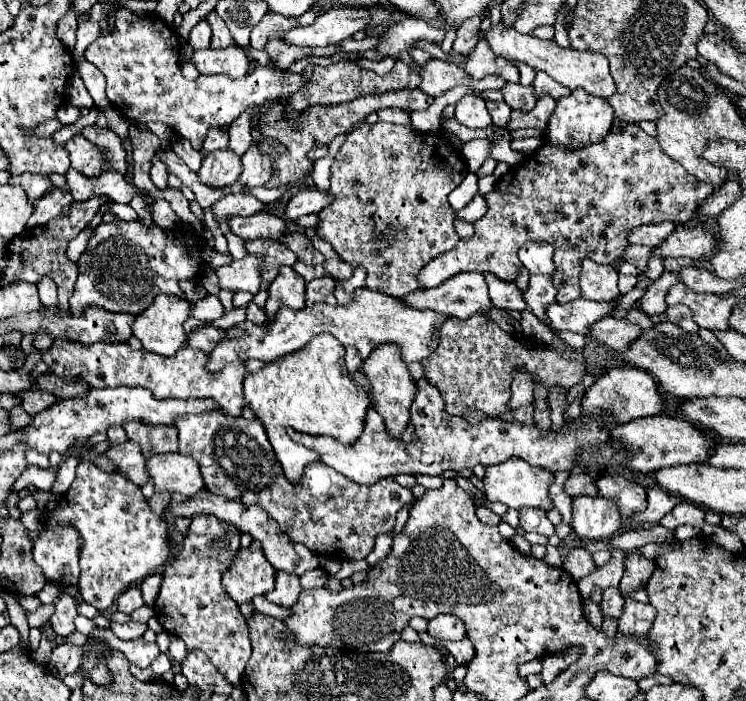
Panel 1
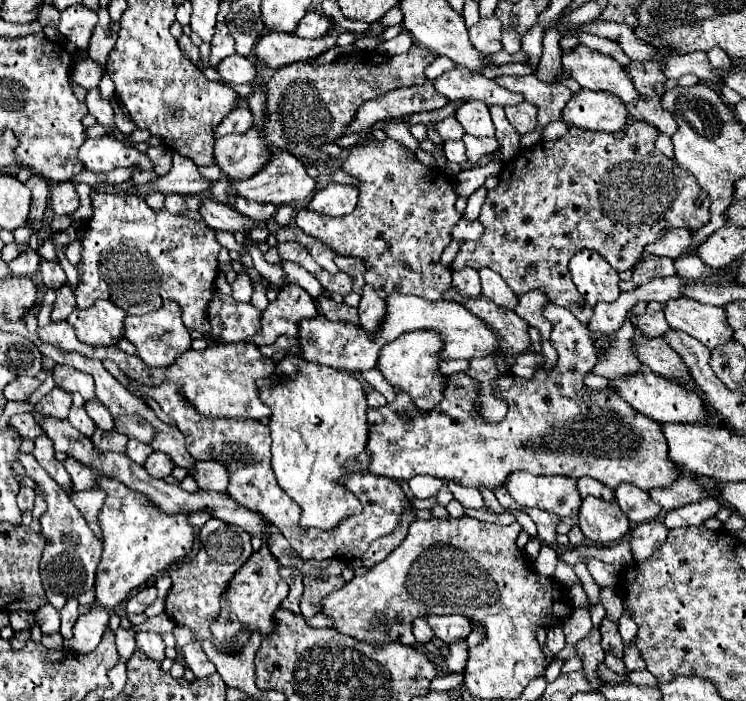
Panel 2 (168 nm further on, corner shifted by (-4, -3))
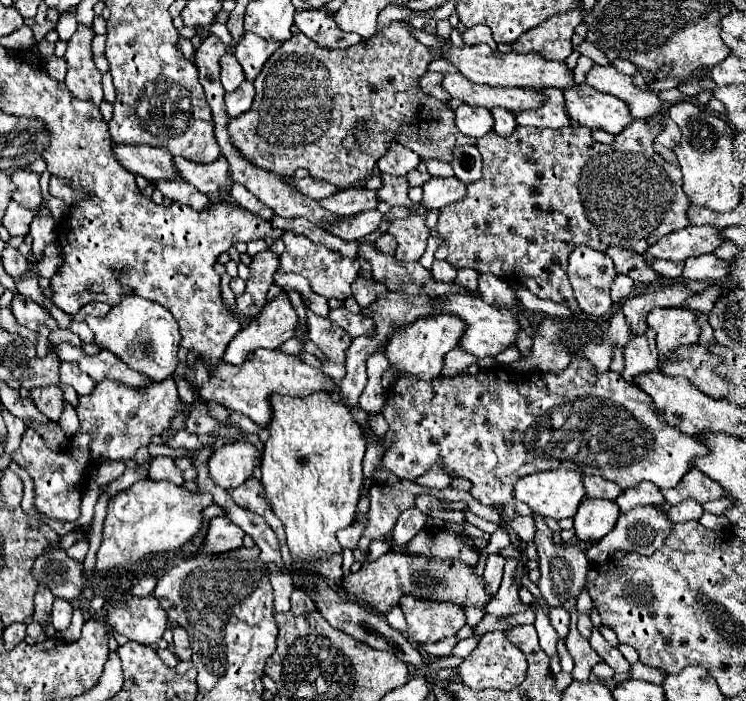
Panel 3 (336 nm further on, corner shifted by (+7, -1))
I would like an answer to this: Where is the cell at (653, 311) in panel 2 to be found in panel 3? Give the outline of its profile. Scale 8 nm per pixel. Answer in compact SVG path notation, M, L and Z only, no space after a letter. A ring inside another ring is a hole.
M646 326L644 334L632 334L624 346L624 370L622 378L632 382L636 374L652 372L658 368L658 350L652 328Z

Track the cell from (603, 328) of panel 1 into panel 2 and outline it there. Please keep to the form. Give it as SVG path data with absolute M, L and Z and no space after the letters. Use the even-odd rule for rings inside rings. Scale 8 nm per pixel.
M635 332L635 350L643 364L647 364L655 374L663 378L673 378L679 382L693 382L683 358L665 342L665 338L647 340Z

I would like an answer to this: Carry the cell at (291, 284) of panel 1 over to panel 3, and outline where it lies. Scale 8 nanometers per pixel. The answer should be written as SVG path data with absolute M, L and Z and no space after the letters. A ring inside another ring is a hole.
M282 292L278 298L264 306L260 316L252 324L236 334L236 338L228 344L222 360L228 364L242 364L244 358L248 358L248 354L256 348L276 350L280 348L280 344L294 336L296 324L296 308L292 306L288 294Z

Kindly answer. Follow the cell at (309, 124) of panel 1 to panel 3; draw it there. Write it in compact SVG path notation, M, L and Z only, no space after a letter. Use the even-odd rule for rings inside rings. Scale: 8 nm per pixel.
M426 72L426 74L420 78L420 90L424 90L424 94L428 94L428 96L432 96L432 98L436 98L436 100L446 102L446 100L450 100L450 96L442 90L440 82L442 82L442 74Z

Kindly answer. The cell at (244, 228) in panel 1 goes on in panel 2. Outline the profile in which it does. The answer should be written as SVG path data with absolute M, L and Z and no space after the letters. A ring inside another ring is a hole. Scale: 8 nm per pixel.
M205 198L199 206L199 214L203 218L203 222L215 230L229 230L229 232L237 232L237 230L251 230L255 226L253 220L247 220L245 216L241 216L239 212L235 212L233 208L229 208L227 204L221 204L213 198Z

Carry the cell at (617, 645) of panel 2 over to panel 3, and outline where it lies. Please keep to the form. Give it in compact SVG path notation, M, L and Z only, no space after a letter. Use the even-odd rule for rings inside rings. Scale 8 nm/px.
M592 628L592 636L590 636L590 646L600 654L602 662L606 662L610 668L614 668L614 672L626 672L630 670L630 664L626 662L626 658L618 652L618 648L610 646L602 634L598 632L598 628Z

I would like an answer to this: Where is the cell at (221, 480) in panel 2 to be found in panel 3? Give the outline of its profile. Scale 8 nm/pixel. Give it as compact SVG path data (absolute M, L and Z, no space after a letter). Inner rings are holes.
M250 442L226 444L206 462L210 480L220 488L236 488L252 476L258 456L258 450Z

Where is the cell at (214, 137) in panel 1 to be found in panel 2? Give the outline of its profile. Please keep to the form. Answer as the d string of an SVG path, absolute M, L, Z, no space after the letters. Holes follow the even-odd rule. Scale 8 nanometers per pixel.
M241 98L239 106L235 110L231 110L231 116L227 116L217 128L215 128L215 136L227 136L227 134L243 134L253 126L253 112L249 108L249 100Z

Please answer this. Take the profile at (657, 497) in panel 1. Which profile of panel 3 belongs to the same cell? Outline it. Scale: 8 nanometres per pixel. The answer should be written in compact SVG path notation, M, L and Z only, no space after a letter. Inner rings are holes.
M690 470L674 488L662 490L662 494L670 506L680 504L686 498L694 498L700 504L704 504L708 500L722 498L724 488L720 488L714 480L706 478L706 474L702 474L700 470Z

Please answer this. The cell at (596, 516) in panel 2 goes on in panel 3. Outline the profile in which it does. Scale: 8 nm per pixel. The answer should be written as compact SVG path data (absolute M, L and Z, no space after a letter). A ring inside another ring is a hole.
M584 498L574 516L576 538L584 542L602 540L618 522L620 508L612 500Z

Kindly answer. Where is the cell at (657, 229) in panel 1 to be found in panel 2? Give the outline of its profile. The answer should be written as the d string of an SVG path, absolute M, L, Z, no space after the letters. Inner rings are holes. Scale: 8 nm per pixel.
M675 228L673 232L669 232L667 236L663 236L659 242L651 244L645 248L645 252L655 254L655 256L663 256L663 258L671 258L677 260L683 254L691 254L697 252L697 246L691 240L691 230L685 228Z

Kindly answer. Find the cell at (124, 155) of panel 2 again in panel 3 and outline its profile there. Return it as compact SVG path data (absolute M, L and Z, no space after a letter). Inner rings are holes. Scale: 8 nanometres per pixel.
M112 146L116 160L132 174L140 174L146 180L178 178L170 152L152 146Z

